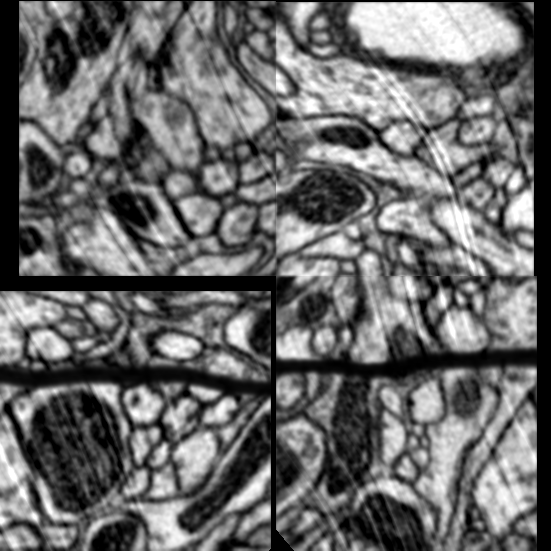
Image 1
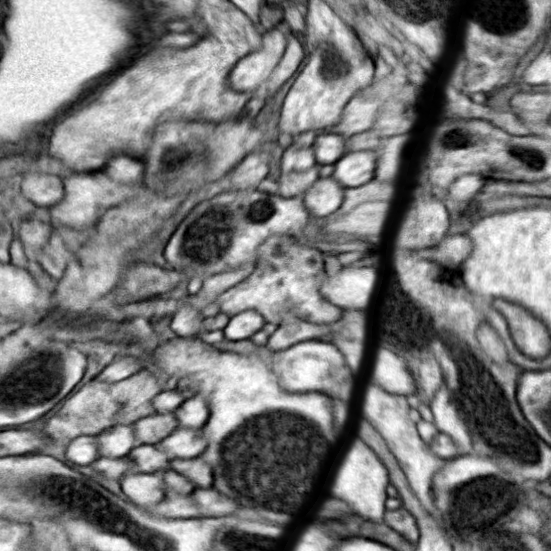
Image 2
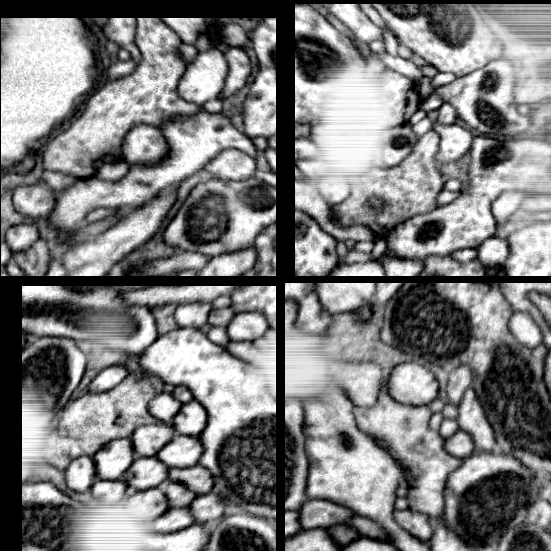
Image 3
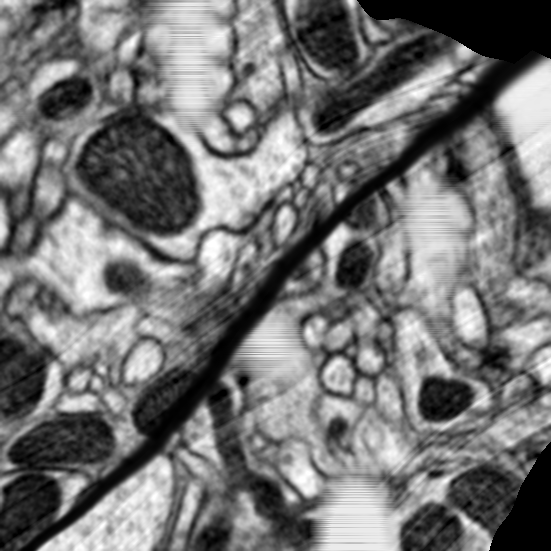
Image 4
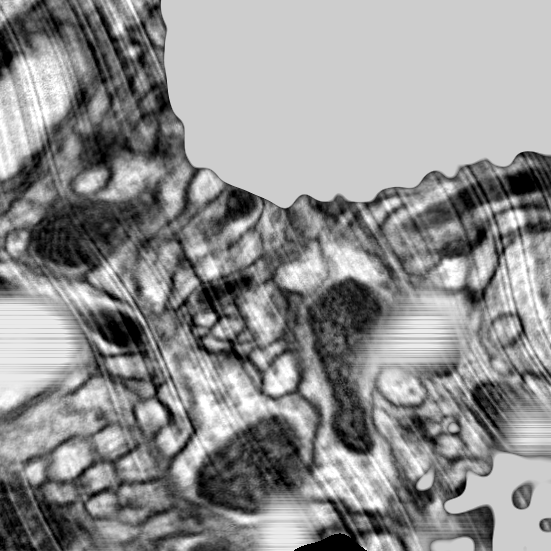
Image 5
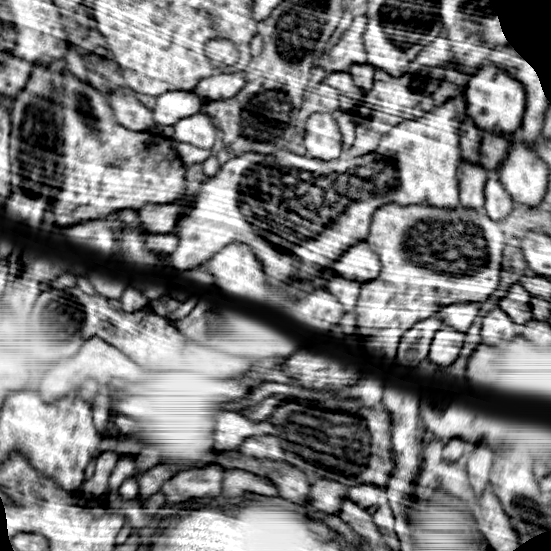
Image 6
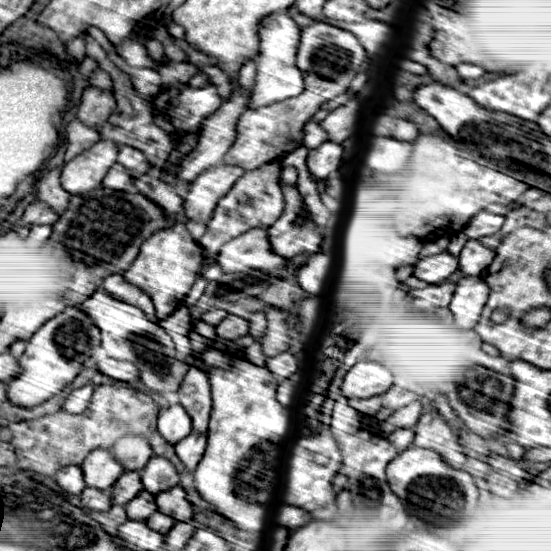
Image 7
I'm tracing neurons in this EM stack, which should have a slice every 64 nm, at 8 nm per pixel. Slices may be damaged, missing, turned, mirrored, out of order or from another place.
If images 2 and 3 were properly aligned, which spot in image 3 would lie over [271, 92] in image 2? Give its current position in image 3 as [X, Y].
[225, 100]

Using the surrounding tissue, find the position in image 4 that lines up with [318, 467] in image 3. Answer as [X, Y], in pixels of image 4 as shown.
[98, 230]

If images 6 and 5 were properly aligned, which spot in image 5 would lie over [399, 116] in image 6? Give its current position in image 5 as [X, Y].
[397, 464]

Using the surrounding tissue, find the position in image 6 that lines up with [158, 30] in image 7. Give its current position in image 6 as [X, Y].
[95, 494]

